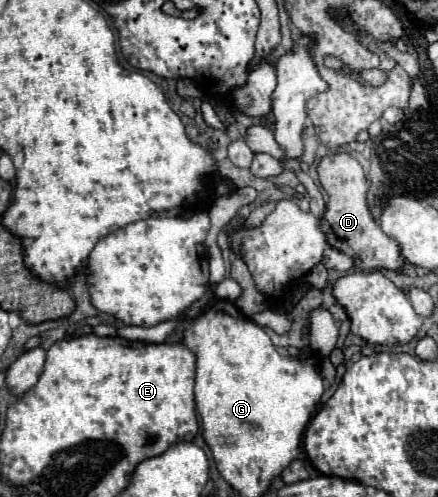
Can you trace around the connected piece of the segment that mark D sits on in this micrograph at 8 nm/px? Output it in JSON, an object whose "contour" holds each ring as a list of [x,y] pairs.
{"contour":[[[348,152],[324,156],[318,164],[318,178],[322,188],[330,194],[330,200],[326,202],[326,212],[320,220],[322,232],[326,234],[328,244],[340,252],[354,256],[356,266],[360,270],[376,270],[376,268],[398,270],[404,264],[404,258],[400,254],[398,242],[388,238],[380,230],[380,224],[374,222],[374,218],[370,216],[370,210],[366,204],[368,182],[364,178],[364,170],[358,164],[358,160]]]}

